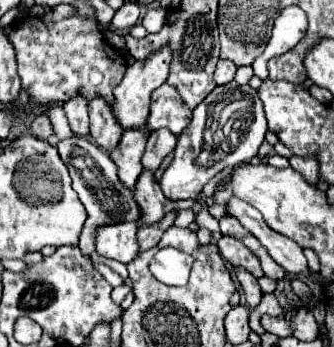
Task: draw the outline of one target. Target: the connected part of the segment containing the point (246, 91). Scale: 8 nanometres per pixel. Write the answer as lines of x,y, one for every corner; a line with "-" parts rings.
236,81
218,85
192,111
192,121
178,135
174,159
160,179
164,195
172,201
196,199
210,179
228,173
236,163
244,163
256,157
266,131
268,127
262,101
250,85
238,85

